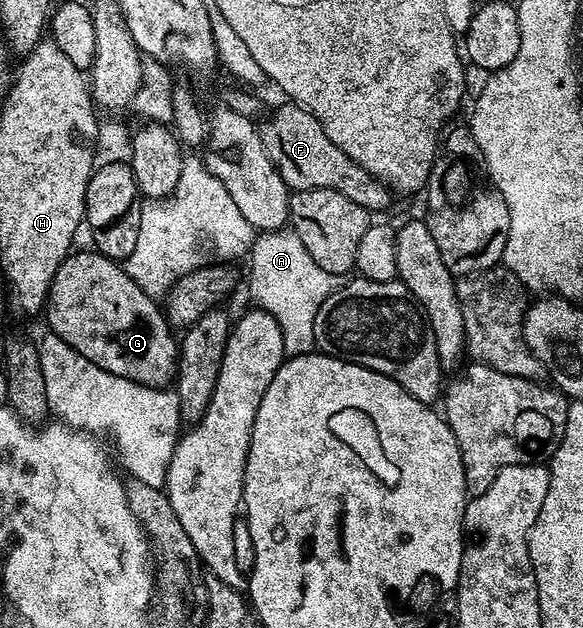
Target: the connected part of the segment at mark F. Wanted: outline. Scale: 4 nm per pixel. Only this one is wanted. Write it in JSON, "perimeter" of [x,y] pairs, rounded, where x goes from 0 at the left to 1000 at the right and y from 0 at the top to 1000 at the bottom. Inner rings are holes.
{"perimeter":[[[491,162],[467,185],[467,194],[448,199],[455,239],[467,252],[470,268],[480,277],[491,298],[503,304],[569,301],[604,317],[614,328],[624,328],[638,341],[662,333],[669,325],[671,304],[623,266],[604,258],[557,213],[549,194],[525,172],[503,162]]]}

